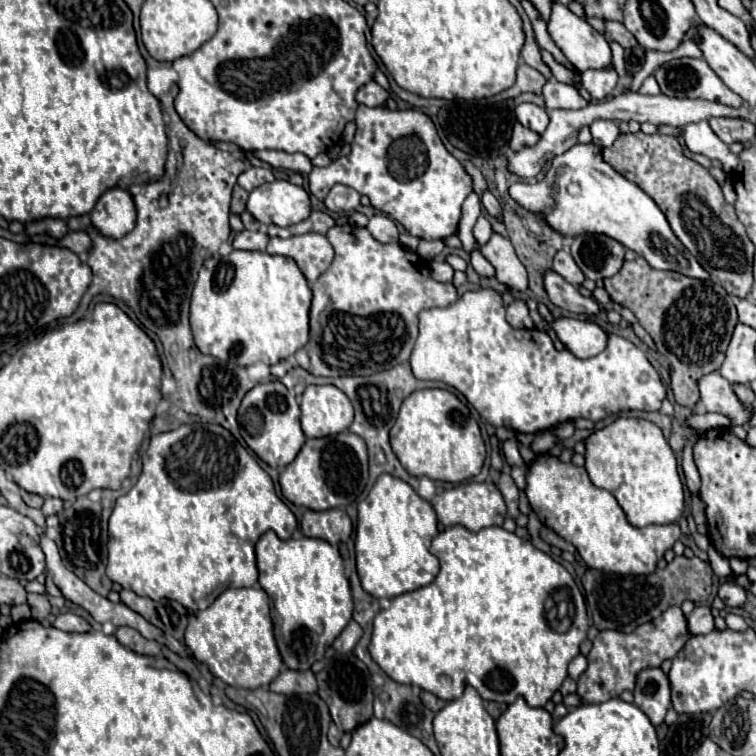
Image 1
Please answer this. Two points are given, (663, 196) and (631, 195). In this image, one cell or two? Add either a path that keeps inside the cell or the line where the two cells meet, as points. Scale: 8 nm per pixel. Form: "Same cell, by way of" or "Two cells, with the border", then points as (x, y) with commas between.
Two cells, with the border (609, 163), (609, 165), (613, 166), (613, 169), (616, 169), (621, 175), (628, 177), (629, 181), (638, 185), (657, 203), (675, 234)

